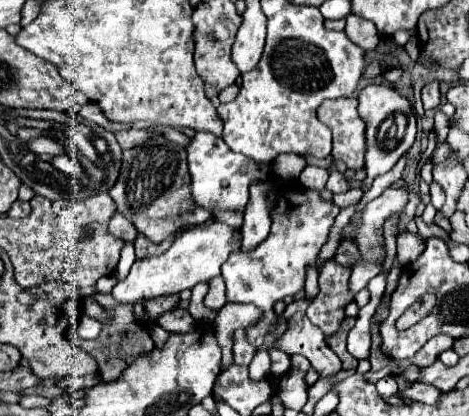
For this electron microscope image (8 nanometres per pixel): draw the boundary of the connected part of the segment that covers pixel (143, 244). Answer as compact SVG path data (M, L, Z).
M137 236L135 240L135 256L137 258L147 258L147 256L155 256L155 254L163 254L169 250L169 244L173 242L173 236L161 244L153 244L147 236Z

